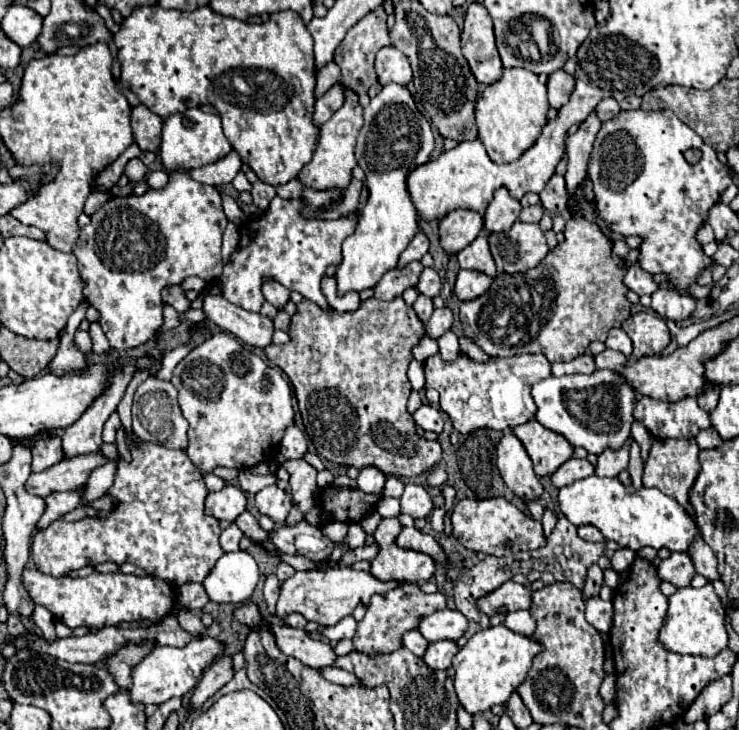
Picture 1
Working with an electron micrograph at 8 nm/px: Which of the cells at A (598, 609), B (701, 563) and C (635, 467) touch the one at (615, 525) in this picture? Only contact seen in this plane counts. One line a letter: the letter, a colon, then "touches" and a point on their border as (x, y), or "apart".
A: apart
B: touches (692, 541)
C: touches (635, 487)

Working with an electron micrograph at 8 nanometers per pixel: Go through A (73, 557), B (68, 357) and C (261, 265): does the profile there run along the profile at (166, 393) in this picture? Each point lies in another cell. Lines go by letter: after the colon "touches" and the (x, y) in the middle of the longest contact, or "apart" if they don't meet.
A: touches (161, 445)
B: apart
C: apart

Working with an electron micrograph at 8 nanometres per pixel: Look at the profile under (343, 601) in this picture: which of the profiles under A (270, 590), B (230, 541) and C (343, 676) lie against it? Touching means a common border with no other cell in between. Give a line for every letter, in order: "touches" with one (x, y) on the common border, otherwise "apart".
A: touches (277, 599)
B: apart
C: apart

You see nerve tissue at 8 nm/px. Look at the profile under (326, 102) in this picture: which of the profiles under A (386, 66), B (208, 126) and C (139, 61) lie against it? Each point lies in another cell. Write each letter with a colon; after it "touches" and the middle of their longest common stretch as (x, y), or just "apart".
A: apart
B: apart
C: touches (311, 115)

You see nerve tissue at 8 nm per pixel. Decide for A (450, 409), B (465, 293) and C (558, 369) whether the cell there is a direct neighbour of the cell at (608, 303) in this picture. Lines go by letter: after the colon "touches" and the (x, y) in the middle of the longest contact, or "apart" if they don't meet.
A: touches (524, 353)
B: touches (481, 295)
C: touches (568, 360)

